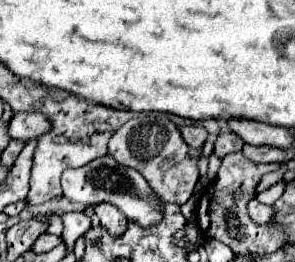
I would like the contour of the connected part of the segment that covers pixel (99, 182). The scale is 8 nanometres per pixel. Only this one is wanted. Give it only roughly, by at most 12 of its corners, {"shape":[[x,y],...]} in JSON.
{"shape":[[108,154],[62,174],[70,202],[160,224],[164,202]]}

